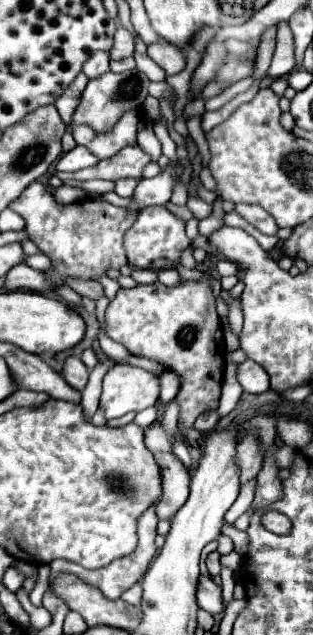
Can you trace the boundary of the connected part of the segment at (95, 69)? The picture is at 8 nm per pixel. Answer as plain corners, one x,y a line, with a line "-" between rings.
98,50
98,52
94,52
88,60
86,60
86,64
84,64
84,74
88,76
88,78
98,78
100,74
104,74
104,72
108,72
110,68
108,68
108,54
106,52
102,52
102,50

